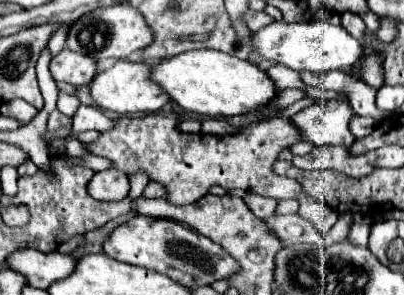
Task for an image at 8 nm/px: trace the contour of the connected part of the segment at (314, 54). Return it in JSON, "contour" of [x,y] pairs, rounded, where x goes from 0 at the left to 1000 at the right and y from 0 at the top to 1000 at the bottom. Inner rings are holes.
{"contour":[[[700,68],[671,75],[666,88],[626,115],[626,142],[631,142],[631,169],[651,197],[725,231],[735,244],[765,237],[765,244],[804,251],[819,237],[854,237],[899,190],[899,149],[884,129],[874,129],[849,88],[829,88],[800,68],[745,75],[745,81],[715,81]]]}

